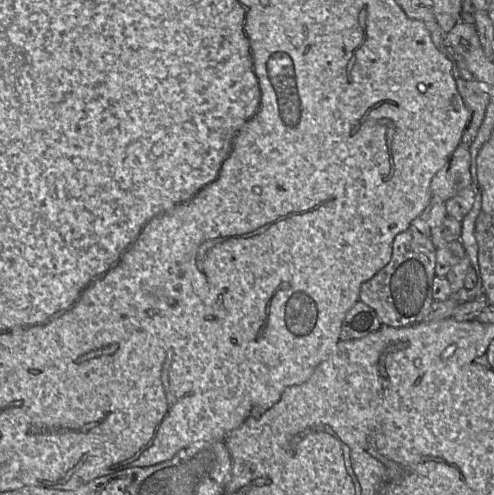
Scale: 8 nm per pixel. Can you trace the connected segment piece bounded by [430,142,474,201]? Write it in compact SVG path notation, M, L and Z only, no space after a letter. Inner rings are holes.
M460 142L444 166L433 177L430 184L432 195L447 201L462 189L474 186L470 167L469 146Z

